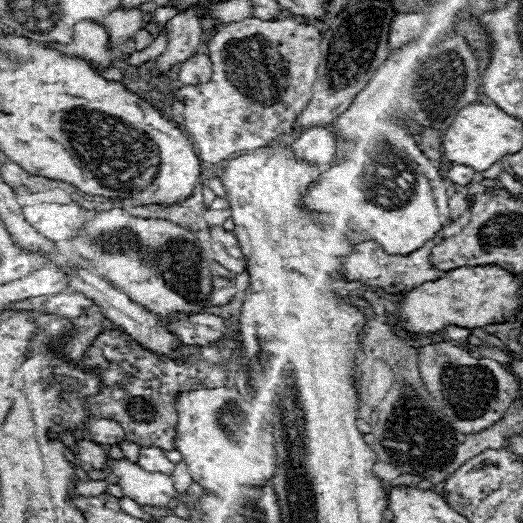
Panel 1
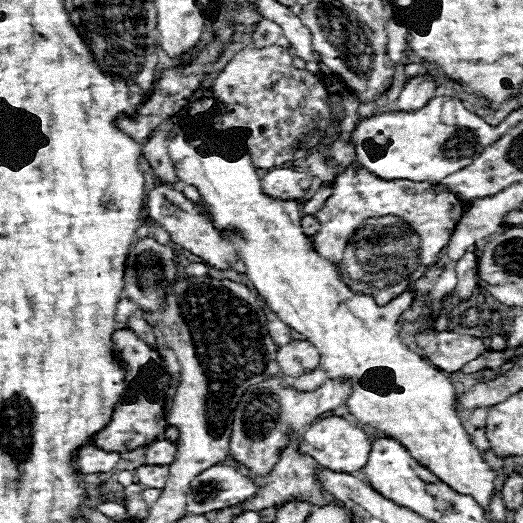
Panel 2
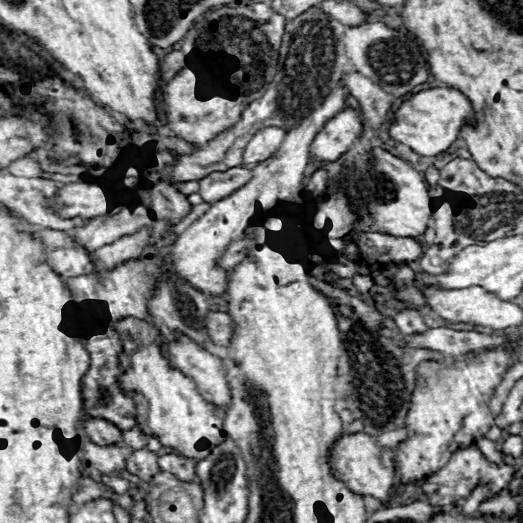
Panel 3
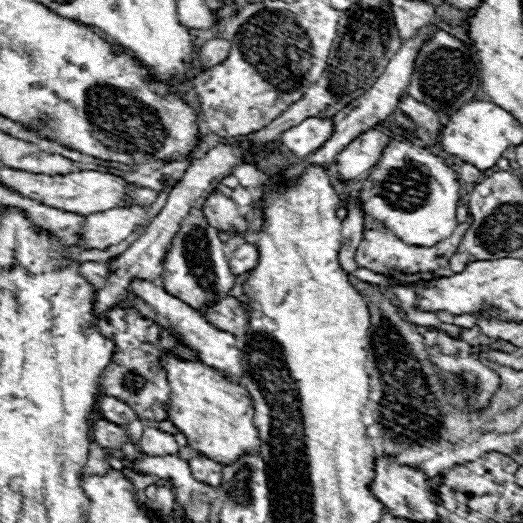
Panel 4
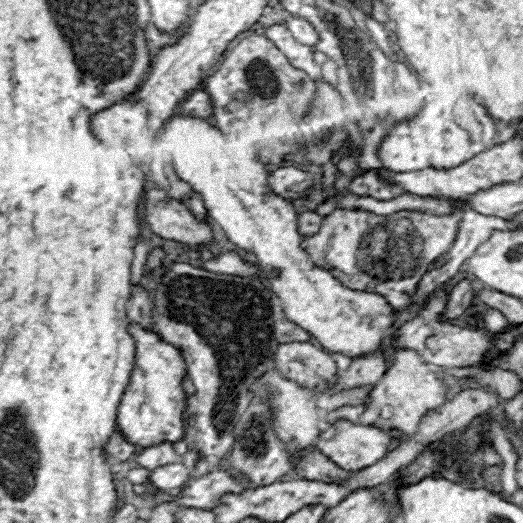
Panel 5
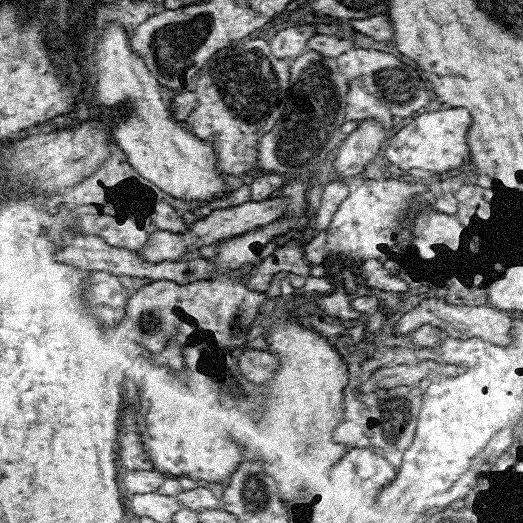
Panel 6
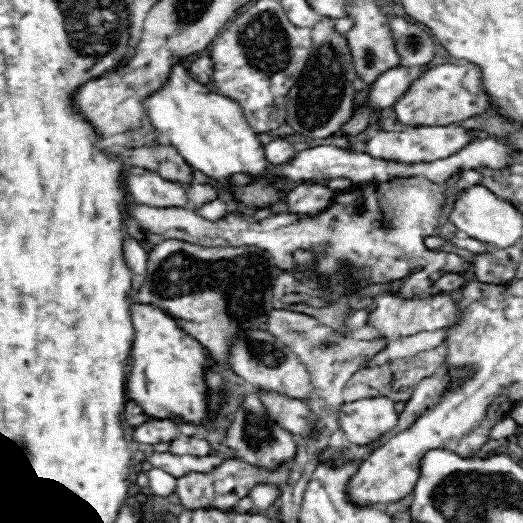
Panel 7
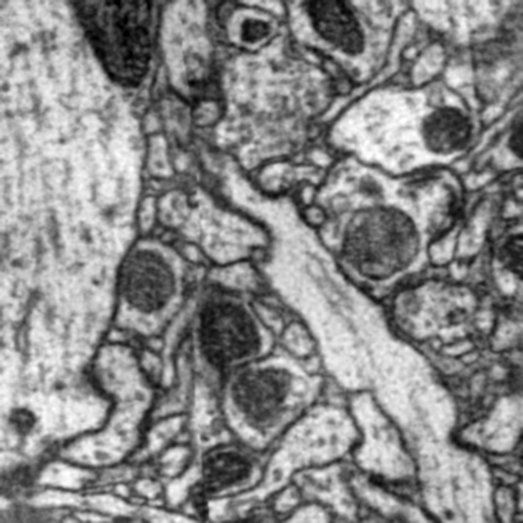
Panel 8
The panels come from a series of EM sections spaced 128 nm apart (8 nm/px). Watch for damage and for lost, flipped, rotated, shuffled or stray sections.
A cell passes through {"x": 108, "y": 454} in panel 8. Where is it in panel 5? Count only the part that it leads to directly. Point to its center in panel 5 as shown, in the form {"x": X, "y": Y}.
{"x": 151, "y": 412}

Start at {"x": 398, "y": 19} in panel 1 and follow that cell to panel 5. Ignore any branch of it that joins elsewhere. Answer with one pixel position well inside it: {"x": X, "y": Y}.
{"x": 302, "y": 30}

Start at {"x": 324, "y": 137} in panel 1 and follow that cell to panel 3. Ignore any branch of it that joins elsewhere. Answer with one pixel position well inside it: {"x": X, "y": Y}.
{"x": 263, "y": 144}

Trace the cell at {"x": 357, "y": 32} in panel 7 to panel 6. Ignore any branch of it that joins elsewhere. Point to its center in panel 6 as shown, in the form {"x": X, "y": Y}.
{"x": 361, "y": 105}

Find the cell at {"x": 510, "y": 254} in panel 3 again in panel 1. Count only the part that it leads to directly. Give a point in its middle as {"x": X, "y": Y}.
{"x": 470, "y": 298}

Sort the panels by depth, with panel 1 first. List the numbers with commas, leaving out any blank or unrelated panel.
1, 4, 3, 6, 7, 5, 2, 8

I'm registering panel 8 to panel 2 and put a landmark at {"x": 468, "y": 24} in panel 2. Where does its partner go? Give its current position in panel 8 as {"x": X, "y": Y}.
{"x": 467, "y": 14}

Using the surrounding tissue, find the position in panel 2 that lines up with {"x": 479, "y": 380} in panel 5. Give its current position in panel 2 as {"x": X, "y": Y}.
{"x": 474, "y": 381}

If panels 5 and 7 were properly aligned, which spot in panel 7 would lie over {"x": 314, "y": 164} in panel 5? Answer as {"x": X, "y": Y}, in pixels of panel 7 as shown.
{"x": 309, "y": 134}

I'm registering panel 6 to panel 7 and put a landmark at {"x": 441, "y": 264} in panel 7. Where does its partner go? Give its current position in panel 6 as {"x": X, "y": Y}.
{"x": 425, "y": 307}

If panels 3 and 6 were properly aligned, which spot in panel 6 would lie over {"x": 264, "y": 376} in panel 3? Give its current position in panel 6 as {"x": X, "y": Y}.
{"x": 281, "y": 406}

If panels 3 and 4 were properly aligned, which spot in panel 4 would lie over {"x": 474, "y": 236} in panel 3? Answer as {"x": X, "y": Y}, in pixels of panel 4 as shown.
{"x": 507, "y": 248}

